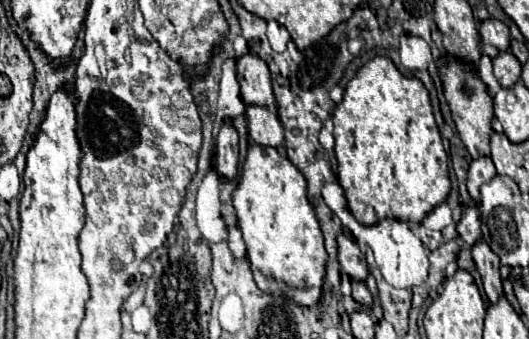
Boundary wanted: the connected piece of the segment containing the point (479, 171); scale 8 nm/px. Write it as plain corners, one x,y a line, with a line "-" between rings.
480,157
470,165
470,169
468,169
468,193
474,201
480,199
480,187
484,183
488,183
494,175
496,175
496,169
494,169
494,163
490,157

